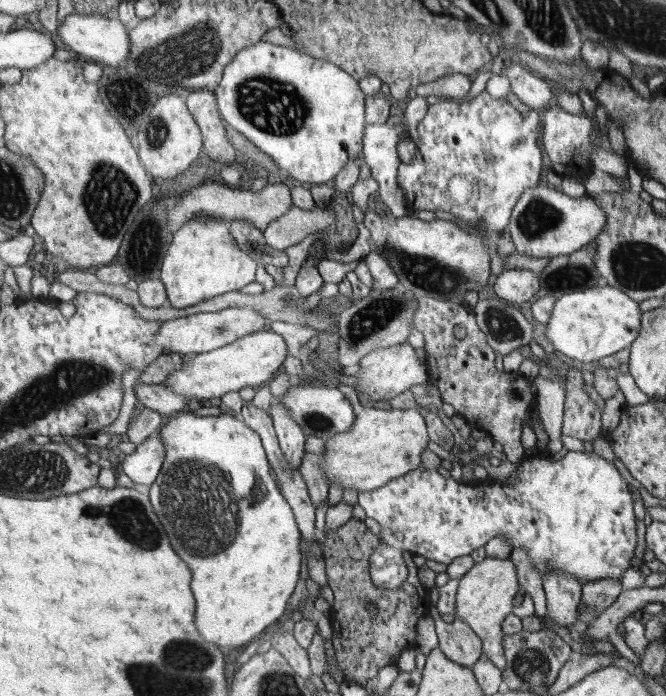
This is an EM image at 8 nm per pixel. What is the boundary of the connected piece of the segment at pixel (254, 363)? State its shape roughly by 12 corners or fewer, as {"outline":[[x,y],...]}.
{"outline":[[270,328],[198,353],[163,382],[194,400],[272,378],[286,358]]}

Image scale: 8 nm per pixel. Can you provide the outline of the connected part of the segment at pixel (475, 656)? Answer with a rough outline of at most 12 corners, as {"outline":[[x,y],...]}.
{"outline":[[460,618],[436,620],[437,647],[460,665],[473,667],[482,640]]}

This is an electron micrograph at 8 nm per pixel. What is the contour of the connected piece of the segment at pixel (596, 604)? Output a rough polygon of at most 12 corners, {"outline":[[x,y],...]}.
{"outline":[[601,579],[582,586],[581,602],[594,612],[604,612],[622,584]]}

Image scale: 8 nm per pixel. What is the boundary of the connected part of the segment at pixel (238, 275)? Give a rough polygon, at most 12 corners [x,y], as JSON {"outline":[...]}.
{"outline":[[202,216],[172,235],[160,280],[172,308],[239,291],[257,261]]}

